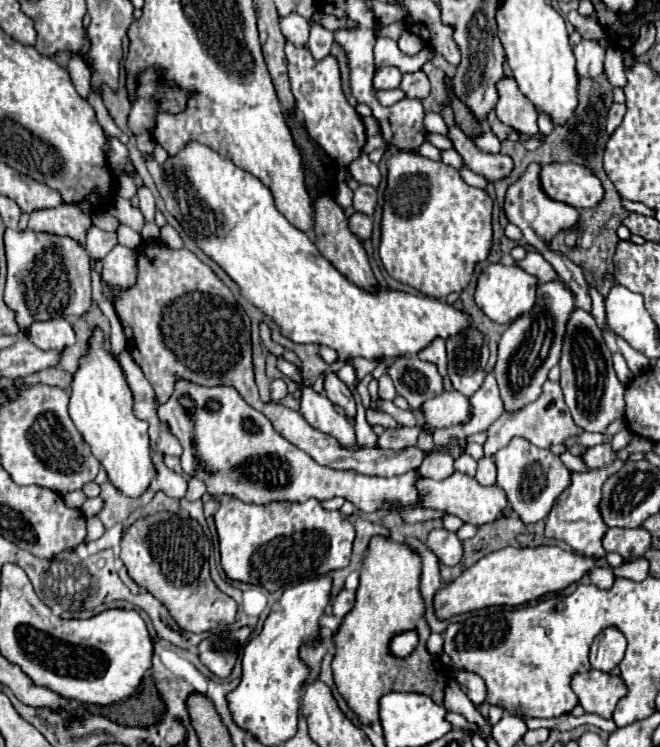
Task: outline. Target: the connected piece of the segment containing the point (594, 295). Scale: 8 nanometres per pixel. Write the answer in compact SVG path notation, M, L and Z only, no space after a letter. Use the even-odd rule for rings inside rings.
M591 286L589 288L589 296L591 296L591 300L593 300L593 318L599 322L599 326L601 328L605 328L607 324L605 324L605 306L603 306L603 296L599 294L599 290L595 288L595 286Z

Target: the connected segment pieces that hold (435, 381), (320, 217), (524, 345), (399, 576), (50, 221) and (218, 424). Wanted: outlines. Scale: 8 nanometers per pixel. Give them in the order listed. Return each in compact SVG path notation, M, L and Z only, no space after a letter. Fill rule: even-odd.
M417 356L395 358L389 364L387 374L397 388L397 394L401 394L411 408L421 408L423 400L443 392L443 382L435 364L423 362Z
M321 194L321 196L315 200L313 208L315 208L315 212L313 212L313 220L315 220L313 232L315 232L315 244L317 244L319 252L321 252L343 276L347 276L353 284L373 290L373 286L375 286L377 282L375 282L375 278L373 278L373 272L371 272L367 254L365 254L365 250L363 250L359 238L349 232L349 228L347 228L347 218L345 218L341 206L337 206L337 204L333 202L333 198Z
M563 280L541 282L537 286L537 302L531 308L535 310L535 318L531 312L523 314L507 328L499 342L497 364L493 370L505 412L517 412L541 396L541 388L549 370L559 364L565 328L575 308L575 294Z
M379 534L369 540L367 556L363 558L359 572L355 606L333 636L333 676L337 690L365 724L379 720L379 698L387 692L419 692L437 704L443 704L447 672L443 672L445 666L441 660L427 650L431 628L425 620L425 600L419 590L419 578L421 556L413 546ZM409 628L415 628L421 638L415 652L403 660L389 656L391 636Z
M61 204L57 208L33 210L29 214L29 228L33 232L71 236L71 238L79 240L81 244L83 244L87 224L91 224L91 218L83 212L79 212L79 208L73 204Z
M177 378L171 398L157 406L157 414L183 446L183 472L203 480L209 494L227 494L255 504L265 504L271 500L329 500L333 496L343 496L363 512L391 508L393 502L399 502L403 506L399 508L399 514L409 524L443 516L443 512L429 508L409 508L417 502L417 492L413 486L417 474L413 470L393 478L379 478L357 474L355 470L335 470L321 466L309 454L295 448L289 440L275 432L271 422L259 410L249 406L233 386L205 388ZM185 396L191 400L191 408L183 404Z

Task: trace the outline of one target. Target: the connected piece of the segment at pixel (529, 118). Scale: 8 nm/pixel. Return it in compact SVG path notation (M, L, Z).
M501 78L497 82L497 92L499 92L499 102L495 106L497 118L519 130L521 134L527 136L535 136L537 134L537 110L531 104L531 100L527 100L527 96L523 96L523 92L517 88L515 78Z

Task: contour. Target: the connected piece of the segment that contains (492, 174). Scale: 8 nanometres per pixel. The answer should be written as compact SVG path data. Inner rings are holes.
M449 100L445 102L445 106L443 106L443 110L441 110L441 116L443 116L445 124L447 124L447 138L453 142L453 148L461 154L463 164L465 164L467 168L471 168L475 174L485 176L485 178L491 180L491 182L497 182L497 180L501 180L503 176L507 176L507 174L511 172L513 162L511 162L509 156L481 152L481 150L477 148L477 144L463 134L463 130L455 124L453 108L451 108Z

